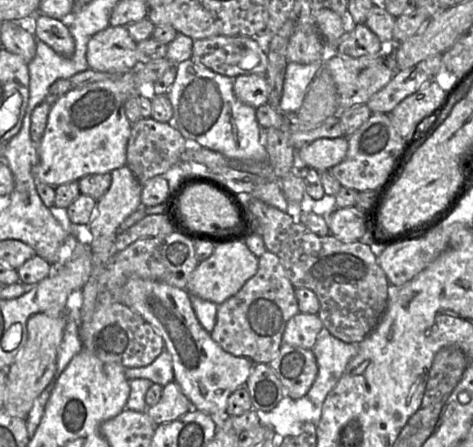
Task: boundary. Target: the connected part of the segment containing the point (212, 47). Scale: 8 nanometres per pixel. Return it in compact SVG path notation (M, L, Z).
M220 35L194 40L191 60L231 78L265 75L268 65L262 42L248 36Z

